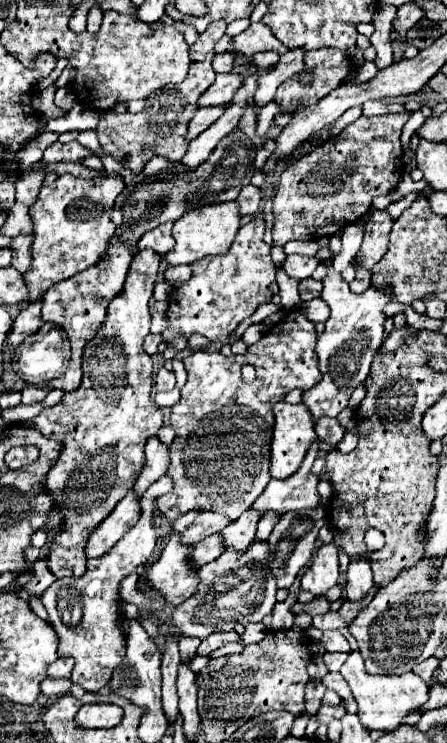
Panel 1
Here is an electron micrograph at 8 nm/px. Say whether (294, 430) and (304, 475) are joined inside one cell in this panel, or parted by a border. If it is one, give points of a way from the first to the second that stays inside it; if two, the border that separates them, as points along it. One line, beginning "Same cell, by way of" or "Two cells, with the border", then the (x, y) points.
Two cells, with the border (272, 478), (278, 480), (288, 479), (293, 473), (296, 473), (298, 468), (301, 467), (301, 463), (305, 460), (309, 447), (314, 442), (318, 442)

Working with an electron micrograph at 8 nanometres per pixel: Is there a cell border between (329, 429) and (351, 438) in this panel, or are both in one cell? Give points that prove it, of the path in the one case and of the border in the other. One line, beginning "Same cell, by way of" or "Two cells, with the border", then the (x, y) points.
Two cells, with the border (336, 447), (337, 443), (340, 443), (343, 440), (346, 431)

